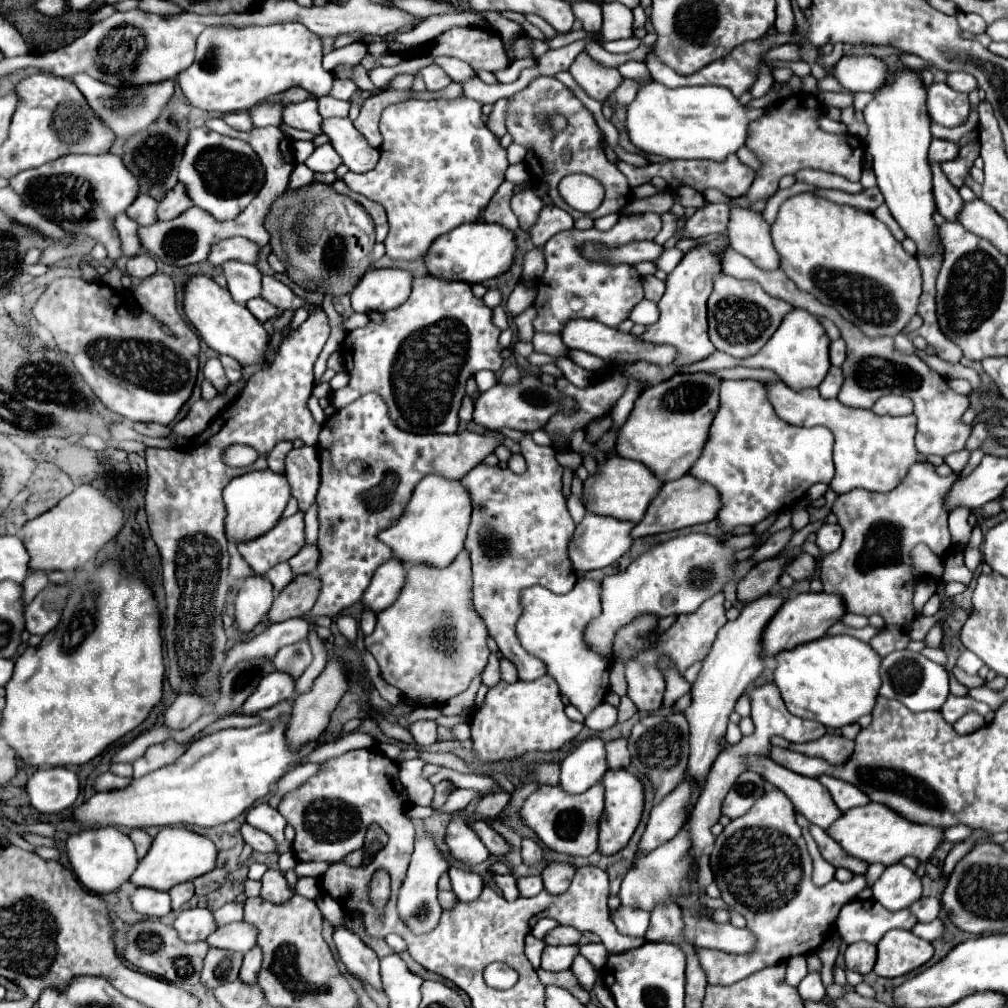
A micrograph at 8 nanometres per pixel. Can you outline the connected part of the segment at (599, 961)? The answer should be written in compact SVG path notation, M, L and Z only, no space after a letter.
M584 944L580 946L580 954L598 970L602 970L602 964L606 964L608 958L608 950L604 948L604 944Z

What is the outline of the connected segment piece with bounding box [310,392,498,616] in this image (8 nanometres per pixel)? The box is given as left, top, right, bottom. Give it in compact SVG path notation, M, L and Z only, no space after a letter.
M374 392L364 394L350 406L340 408L334 416L330 416L326 420L326 426L322 426L320 442L316 446L320 454L322 478L316 496L320 518L318 546L322 550L322 558L316 568L316 574L322 580L322 592L318 602L310 610L310 616L336 616L344 608L350 608L352 604L362 600L362 594L366 592L376 568L392 558L392 550L378 540L378 534L390 528L390 522L396 522L402 516L404 506L412 496L412 490L426 474L442 474L460 480L490 452L494 452L496 444L498 440L494 436L474 434L468 430L460 434L412 434L400 430L392 422L386 402Z

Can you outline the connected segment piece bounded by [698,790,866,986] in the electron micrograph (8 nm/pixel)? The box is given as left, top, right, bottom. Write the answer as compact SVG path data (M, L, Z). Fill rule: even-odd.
M770 790L758 798L744 816L732 820L716 838L710 854L714 882L728 906L746 918L748 930L758 938L758 950L740 956L698 948L698 958L708 976L708 984L734 984L780 960L818 950L834 930L840 908L866 888L864 876L854 876L846 884L828 882L816 886L812 882L812 858L800 836L802 830L796 824L790 798L780 790Z

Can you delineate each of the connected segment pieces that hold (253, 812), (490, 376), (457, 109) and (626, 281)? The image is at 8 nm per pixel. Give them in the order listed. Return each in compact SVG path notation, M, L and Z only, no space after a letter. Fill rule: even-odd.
M258 804L254 808L248 810L246 814L246 822L266 834L270 834L278 846L278 854L284 854L284 852L290 852L292 850L292 844L284 838L284 828L286 828L286 820L284 816L274 810L270 804Z
M488 370L478 372L478 374L474 376L474 380L476 380L476 384L478 384L478 392L486 392L488 388L492 388L492 386L496 384L494 372L488 372Z
M464 94L458 96L458 98L452 98L452 100L444 100L444 98L440 98L440 100L406 100L406 102L392 104L392 106L388 106L388 108L382 112L380 132L382 132L382 136L384 136L384 142L382 142L382 146L380 146L380 162L376 164L376 168L370 170L370 172L366 172L366 174L350 174L350 172L348 172L348 174L344 176L344 182L346 182L346 186L348 186L350 190L354 190L354 192L358 192L358 194L362 194L362 196L366 196L366 198L370 198L370 200L374 200L374 202L378 202L378 204L384 206L384 210L386 210L386 214L388 214L388 222L390 222L390 234L388 234L388 238L384 240L384 244L386 244L386 256L392 258L392 260L408 260L408 262L412 262L412 260L416 260L416 258L424 258L426 252L428 252L428 248L430 248L430 244L432 244L438 236L442 236L442 234L446 234L446 232L458 228L460 224L476 222L476 220L478 220L480 212L488 206L490 198L494 196L496 184L502 184L502 180L504 180L502 174L504 174L506 168L508 168L506 150L500 146L498 136L494 138L494 134L492 134L492 132L488 130L488 126L484 124L484 120L482 120L482 102L476 102L476 100L472 100L472 98L466 98Z
M646 212L620 218L610 230L568 230L558 232L546 242L546 272L538 280L538 296L534 308L538 316L534 320L534 330L558 334L568 320L574 318L594 318L610 328L616 328L628 318L630 310L644 298L640 274L634 266L610 266L602 262L588 262L580 256L580 246L584 242L604 242L604 244L626 244L634 240L652 240L662 228L660 214Z

